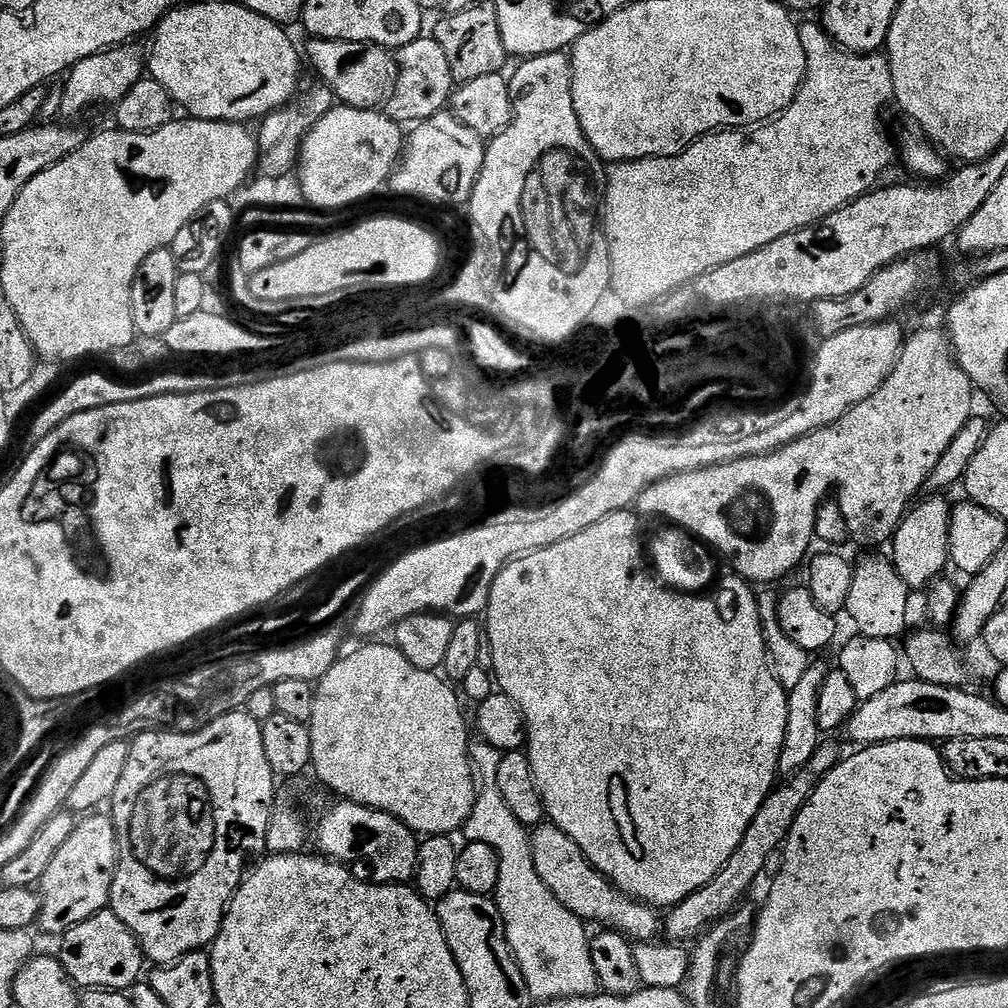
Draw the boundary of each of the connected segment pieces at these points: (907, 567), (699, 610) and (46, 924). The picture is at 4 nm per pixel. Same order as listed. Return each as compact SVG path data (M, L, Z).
M932 494L927 498L929 500L921 499L915 506L909 508L904 521L900 523L890 541L891 562L909 590L927 589L943 573L940 571L944 567L947 569L950 564L948 543L953 505L947 504L944 501L945 497L940 494Z
M632 510L606 514L606 518L602 518L602 522L594 522L594 526L582 530L582 534L574 534L554 546L546 546L542 550L529 552L526 556L517 556L515 560L510 561L494 578L492 589L488 595L488 606L486 609L486 617L488 616L488 624L486 620L486 648L489 653L492 651L490 672L494 677L495 683L498 685L499 691L509 696L518 706L518 710L524 715L526 725L526 755L532 767L534 782L538 786L540 797L544 803L547 819L551 821L551 823L556 824L558 830L562 830L562 834L566 834L574 841L578 846L578 850L582 850L582 854L586 854L588 861L591 862L615 888L619 888L621 892L625 892L625 894L632 897L633 900L641 900L644 904L651 904L652 907L657 910L667 910L671 908L673 904L681 904L683 900L690 898L690 894L700 892L702 886L706 886L724 869L726 862L730 862L730 854L734 854L734 850L738 850L738 842L742 842L742 838L746 838L746 830L750 826L750 822L754 822L754 814L758 814L762 802L772 793L773 788L776 787L778 783L778 773L780 772L782 742L786 738L788 692L782 681L776 677L776 673L773 672L768 659L768 647L764 641L762 611L760 612L760 604L756 601L755 594L752 593L755 592L753 585L749 584L747 580L743 580L741 576L728 574L725 580L723 577L715 587L705 591L703 594L689 594L687 591L673 590L671 587L665 586L653 573L653 577L648 573L648 564L644 561L644 552L646 556L646 544L640 541L640 523L642 523L641 517Z
M88 814L77 823L74 834L58 850L54 862L40 879L40 918L38 928L49 932L53 938L63 936L70 926L86 922L94 914L105 911L112 899L112 883L116 867L120 864L118 834L111 815Z

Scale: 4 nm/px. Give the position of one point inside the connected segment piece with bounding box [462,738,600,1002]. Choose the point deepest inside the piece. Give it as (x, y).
(550, 943)

